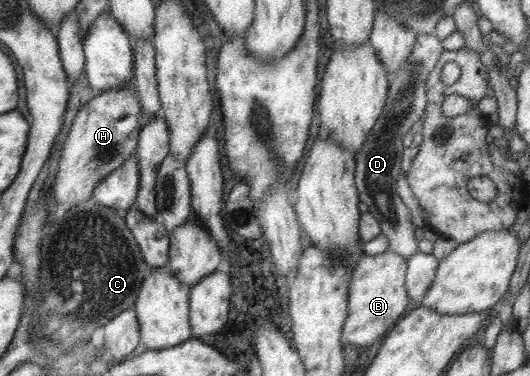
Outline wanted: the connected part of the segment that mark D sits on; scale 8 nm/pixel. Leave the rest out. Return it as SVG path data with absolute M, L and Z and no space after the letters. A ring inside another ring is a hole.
M419 34L412 52L406 62L400 65L398 72L390 81L383 112L377 117L371 128L365 145L358 151L356 159L356 188L360 201L367 204L369 212L379 221L382 235L390 241L390 249L401 255L407 262L418 252L415 235L416 226L412 223L409 207L397 195L397 175L402 169L402 155L408 144L408 133L411 127L423 119L426 112L427 78L435 69L438 59L445 51L436 34Z

